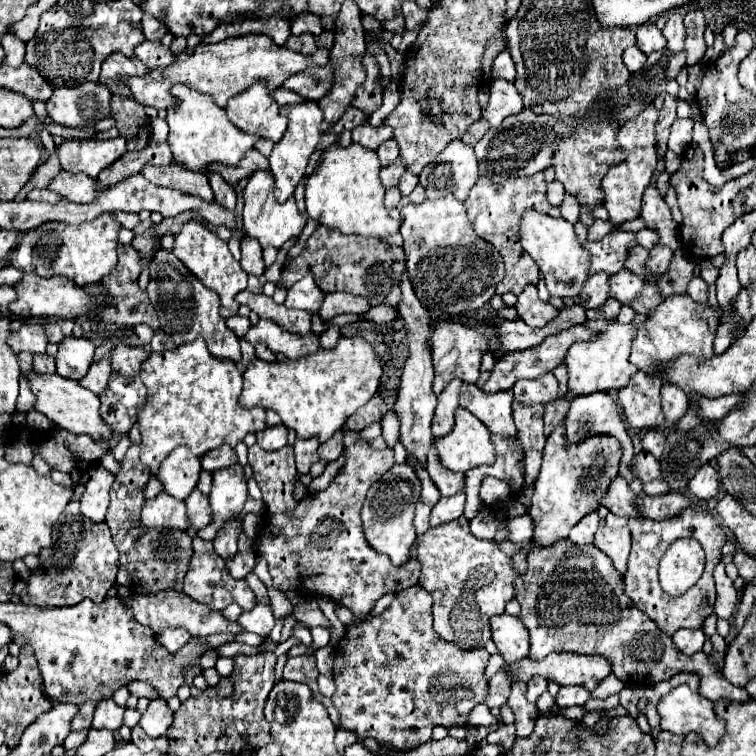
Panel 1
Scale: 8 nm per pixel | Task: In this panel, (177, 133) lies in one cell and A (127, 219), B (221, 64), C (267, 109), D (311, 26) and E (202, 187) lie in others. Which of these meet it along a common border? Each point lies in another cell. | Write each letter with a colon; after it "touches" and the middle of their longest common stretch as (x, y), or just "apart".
A: apart
B: touches (200, 92)
C: touches (238, 127)
D: apart
E: touches (191, 169)

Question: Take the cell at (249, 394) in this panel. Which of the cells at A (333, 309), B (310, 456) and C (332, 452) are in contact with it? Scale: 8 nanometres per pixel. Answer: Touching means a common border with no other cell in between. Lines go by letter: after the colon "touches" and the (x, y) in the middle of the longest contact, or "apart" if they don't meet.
A: apart
B: touches (310, 437)
C: touches (331, 435)

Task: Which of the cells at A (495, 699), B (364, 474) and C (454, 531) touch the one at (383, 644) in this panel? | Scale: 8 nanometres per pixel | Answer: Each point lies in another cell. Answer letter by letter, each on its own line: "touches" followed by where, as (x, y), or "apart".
A: touches (486, 694)
B: touches (407, 587)
C: touches (436, 631)

